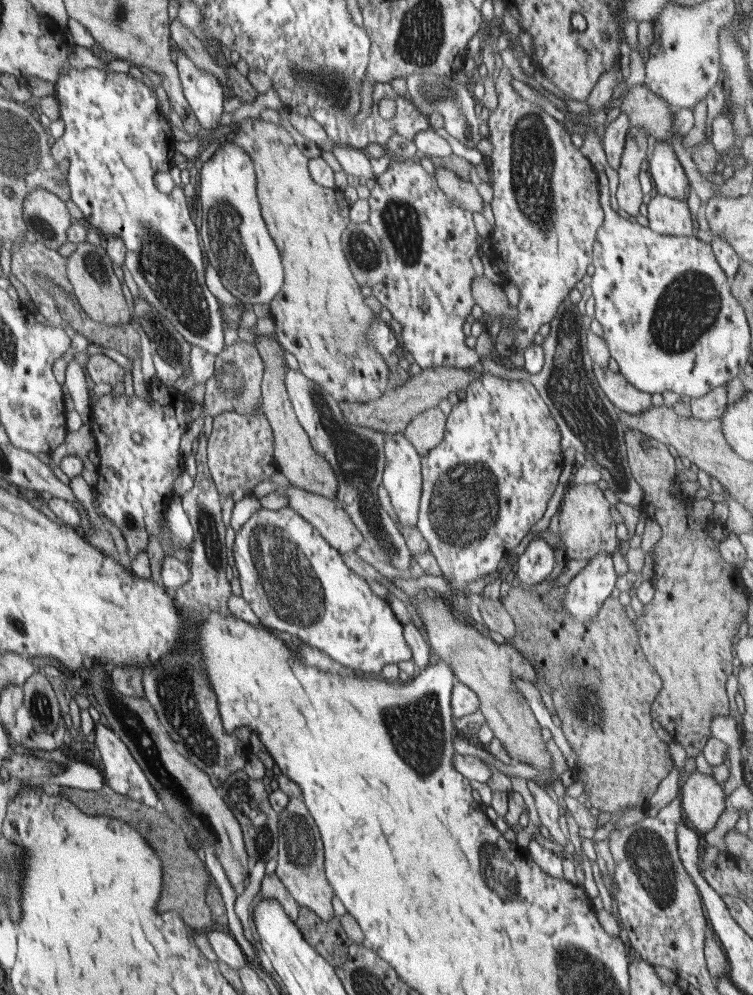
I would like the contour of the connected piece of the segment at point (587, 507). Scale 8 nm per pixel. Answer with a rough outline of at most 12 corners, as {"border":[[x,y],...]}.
{"border":[[596,483],[568,486],[559,535],[568,559],[620,548]]}

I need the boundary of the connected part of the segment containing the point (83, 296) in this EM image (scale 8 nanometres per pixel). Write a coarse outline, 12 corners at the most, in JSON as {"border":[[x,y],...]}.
{"border":[[80,243],[66,257],[84,312],[108,329],[130,306],[104,246]]}

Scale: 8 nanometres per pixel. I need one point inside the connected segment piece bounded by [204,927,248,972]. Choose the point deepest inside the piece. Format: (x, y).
(227, 949)

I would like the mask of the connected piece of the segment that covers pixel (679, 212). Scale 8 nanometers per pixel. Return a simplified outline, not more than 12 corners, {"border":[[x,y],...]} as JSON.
{"border":[[654,194],[648,226],[662,236],[694,232],[686,199]]}

